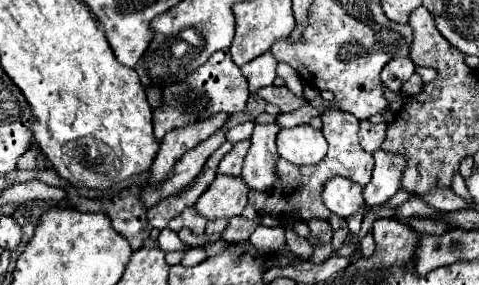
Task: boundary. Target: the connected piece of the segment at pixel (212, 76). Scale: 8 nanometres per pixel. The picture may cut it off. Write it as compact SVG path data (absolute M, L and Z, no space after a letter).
M220 50L212 54L202 66L198 66L192 74L188 74L182 82L166 86L162 96L162 106L154 110L154 134L158 140L172 130L180 128L204 118L210 118L216 112L240 112L248 100L248 84L244 82L244 76L240 68L232 62L228 50Z

